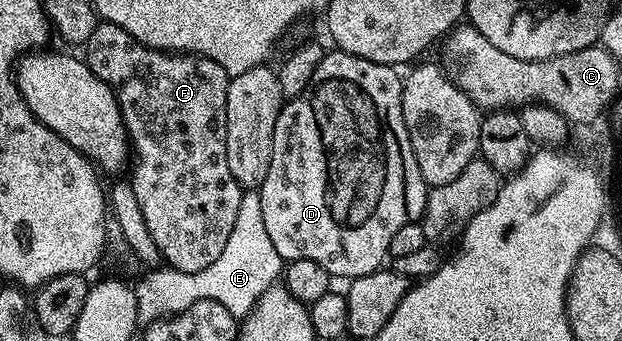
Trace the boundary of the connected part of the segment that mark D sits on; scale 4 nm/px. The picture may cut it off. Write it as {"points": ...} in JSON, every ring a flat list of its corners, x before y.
{"points":[[334,49,323,54,320,65,316,65,316,73,312,73,312,81,304,93,295,99,283,102,282,111,278,114,276,129,272,137,272,161,268,165,268,177,264,177,258,191,260,205,264,213,264,229,268,229,268,237,272,237,272,245,276,245,276,253,280,253,283,261,291,259,307,259,324,265,331,276,343,275,346,281,359,279,368,273,379,270,382,262,387,262,390,254,392,235,408,223,419,222,426,209,428,184,422,180,419,165,412,153,412,145,408,137,408,129,402,116,402,85,403,76,397,75,395,68,389,63,373,63,361,59,359,55,349,55,341,49]]}

